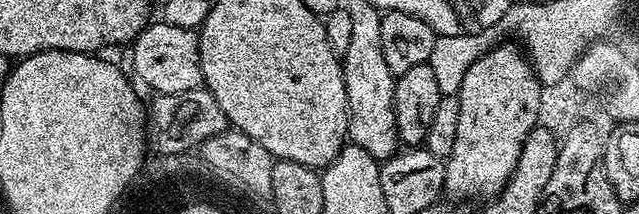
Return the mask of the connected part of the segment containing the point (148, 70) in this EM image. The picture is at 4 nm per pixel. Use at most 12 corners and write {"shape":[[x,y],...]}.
{"shape":[[155,20],[131,66],[155,94],[203,86],[199,35]]}

